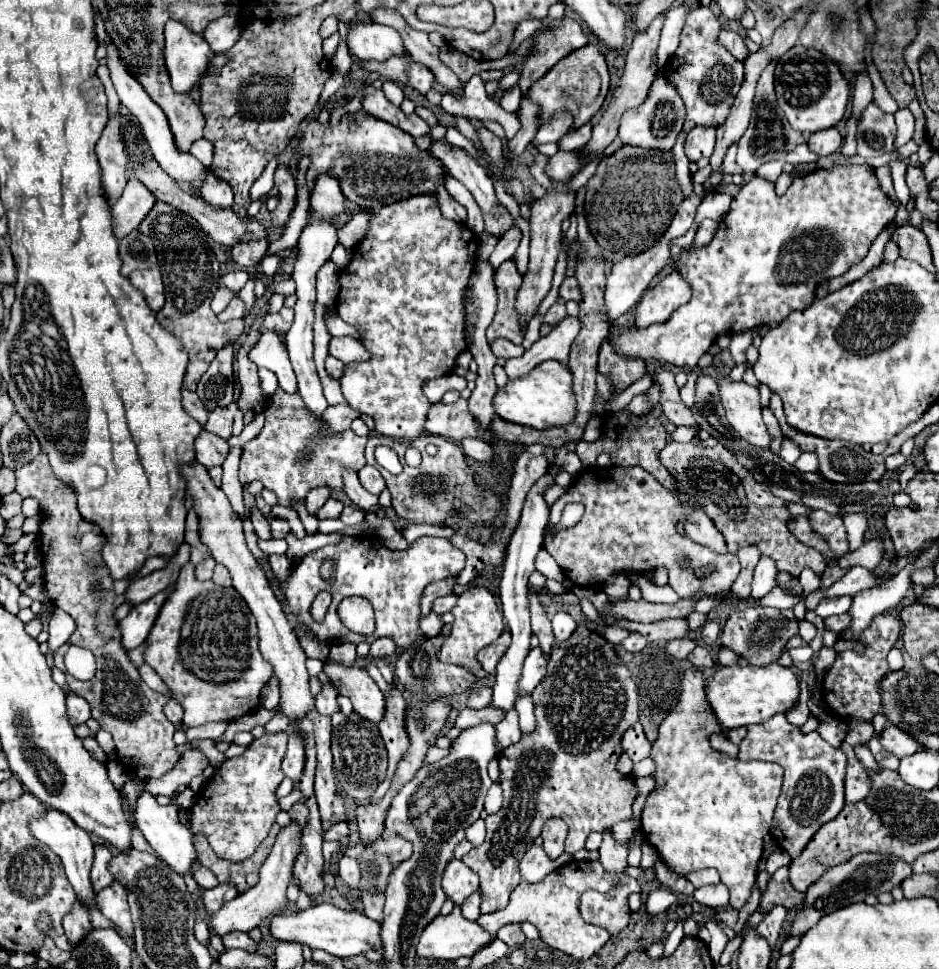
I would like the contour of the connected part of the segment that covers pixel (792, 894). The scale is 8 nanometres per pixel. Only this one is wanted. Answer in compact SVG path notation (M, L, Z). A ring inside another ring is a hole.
M782 866L772 874L768 888L762 894L760 906L766 912L776 904L782 904L784 908L794 908L794 906L802 906L802 902L804 902L804 894L794 890L794 886L790 884L790 866Z

